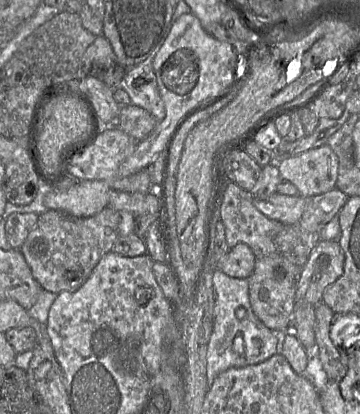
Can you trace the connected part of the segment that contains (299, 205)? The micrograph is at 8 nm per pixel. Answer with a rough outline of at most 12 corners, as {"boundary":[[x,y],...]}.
{"boundary":[[278,192],[254,206],[284,225],[298,224],[307,199]]}

